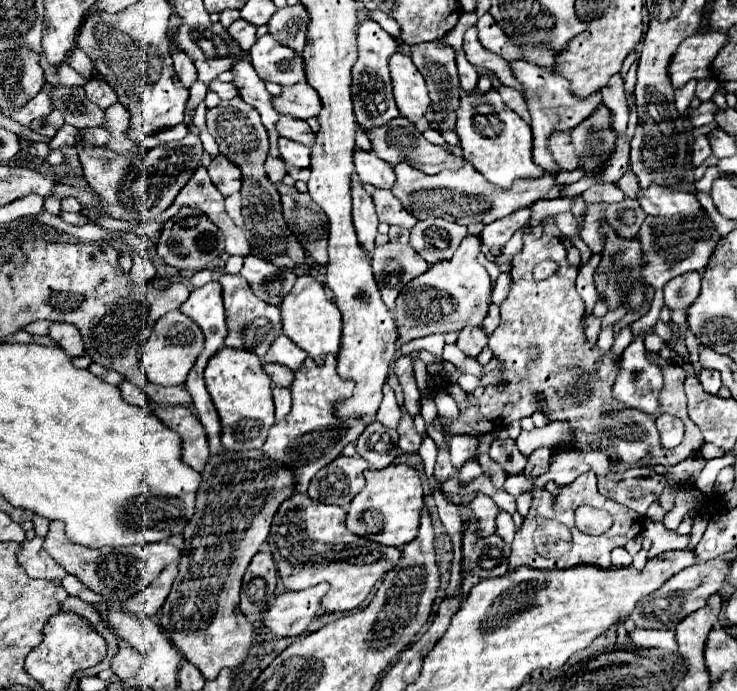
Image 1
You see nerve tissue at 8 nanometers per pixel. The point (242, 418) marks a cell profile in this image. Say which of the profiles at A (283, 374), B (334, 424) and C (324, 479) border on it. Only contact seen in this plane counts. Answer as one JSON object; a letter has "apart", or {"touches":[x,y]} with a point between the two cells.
{"A":{"touches":[266,373]},"B":{"touches":[267,434]},"C":"apart"}

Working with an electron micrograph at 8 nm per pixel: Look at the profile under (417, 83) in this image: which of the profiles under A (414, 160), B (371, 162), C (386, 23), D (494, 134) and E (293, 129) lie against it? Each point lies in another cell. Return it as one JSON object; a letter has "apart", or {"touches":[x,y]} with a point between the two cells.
{"A":{"touches":[406,118]},"B":"apart","C":"apart","D":"apart","E":"apart"}

